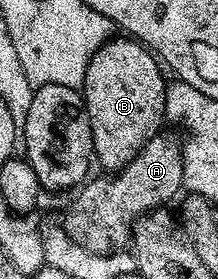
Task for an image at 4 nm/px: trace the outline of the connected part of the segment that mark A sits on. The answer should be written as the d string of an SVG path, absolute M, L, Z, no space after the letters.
M156 135L148 141L144 147L139 151L139 155L135 155L135 159L131 159L131 163L127 163L121 169L110 172L108 175L101 175L105 177L94 176L92 179L86 180L84 184L76 190L77 198L69 205L69 210L66 211L65 217L63 216L63 224L67 235L71 235L71 239L75 243L79 243L79 247L87 247L87 251L95 251L96 253L115 253L124 250L126 246L130 244L131 238L133 236L133 224L136 223L137 218L142 216L146 211L152 211L154 209L159 209L168 206L169 200L176 195L177 192L182 192L183 189L183 159L181 158L181 145L179 141L176 141L173 137L165 137L166 135Z

